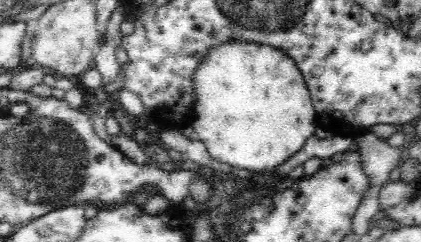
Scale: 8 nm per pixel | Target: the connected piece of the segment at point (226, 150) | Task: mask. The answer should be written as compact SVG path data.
M228 41L212 47L199 63L192 77L195 102L190 127L213 160L234 168L247 168L259 174L271 175L270 170L298 152L314 136L318 123L310 90L297 63L281 49L257 43Z

